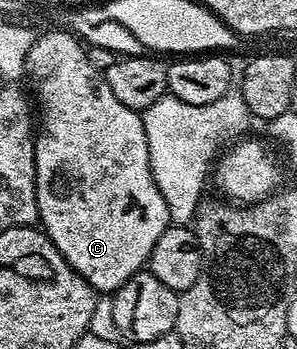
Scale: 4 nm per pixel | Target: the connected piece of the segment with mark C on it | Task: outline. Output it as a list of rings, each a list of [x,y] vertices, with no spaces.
[[[47,31],[44,37],[36,36],[28,53],[26,72],[29,76],[31,75],[31,81],[35,84],[36,98],[34,97],[34,100],[37,102],[38,109],[35,139],[35,190],[37,191],[41,228],[47,234],[47,238],[55,244],[57,251],[61,251],[61,255],[67,260],[69,267],[73,267],[73,271],[77,271],[77,275],[81,275],[81,279],[85,279],[91,284],[96,294],[114,294],[115,290],[121,288],[132,275],[140,272],[150,262],[153,243],[157,243],[157,239],[161,239],[161,231],[165,231],[167,226],[172,224],[169,207],[165,203],[161,191],[157,191],[157,183],[153,179],[153,171],[149,167],[149,143],[145,139],[142,116],[136,110],[125,107],[125,103],[121,103],[121,99],[117,99],[117,95],[113,95],[113,91],[109,91],[106,76],[100,69],[93,67],[93,63],[89,63],[84,42],[71,32]]]

